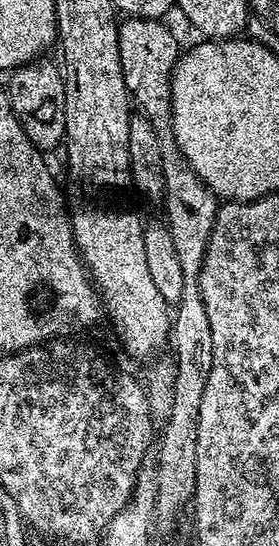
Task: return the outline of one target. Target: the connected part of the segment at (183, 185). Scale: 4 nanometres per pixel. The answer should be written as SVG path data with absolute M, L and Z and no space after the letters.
M129 17L118 24L117 38L119 39L120 63L123 67L124 85L127 87L130 98L136 108L144 114L148 122L155 128L158 136L160 151L163 153L163 173L165 183L165 196L163 206L167 211L166 222L169 233L174 240L175 253L179 257L179 265L183 270L183 294L180 295L180 303L175 306L175 314L170 326L170 348L173 349L173 361L177 364L177 370L171 376L171 396L169 397L169 412L164 418L165 434L160 434L161 451L158 453L158 461L155 462L157 471L157 498L153 508L156 520L169 525L181 513L181 508L186 508L187 503L192 502L195 491L195 479L197 478L197 424L199 423L199 403L203 399L203 387L207 387L207 375L210 374L211 359L213 358L211 325L208 322L207 311L204 310L202 295L199 294L198 275L202 269L202 259L205 258L206 243L209 241L213 230L214 217L217 214L218 198L195 175L194 171L186 163L175 143L173 127L173 104L170 101L170 78L177 58L181 54L181 46L172 31L160 18L151 19L143 17Z

